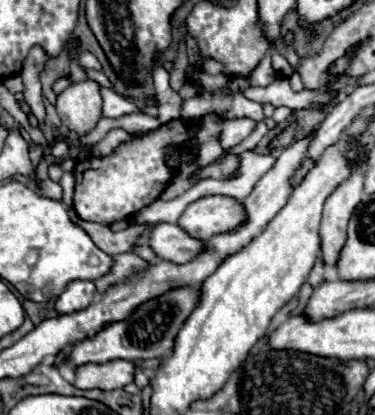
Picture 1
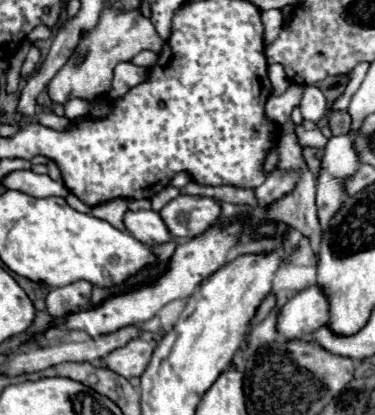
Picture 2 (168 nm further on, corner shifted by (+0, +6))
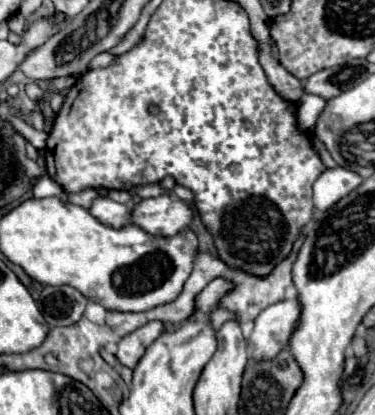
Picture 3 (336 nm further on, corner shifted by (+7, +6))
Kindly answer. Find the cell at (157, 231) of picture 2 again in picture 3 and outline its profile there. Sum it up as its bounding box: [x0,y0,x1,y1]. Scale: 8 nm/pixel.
[89,196,133,228]

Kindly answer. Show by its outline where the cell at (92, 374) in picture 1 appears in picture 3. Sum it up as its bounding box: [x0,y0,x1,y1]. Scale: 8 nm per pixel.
[117,322,163,368]

